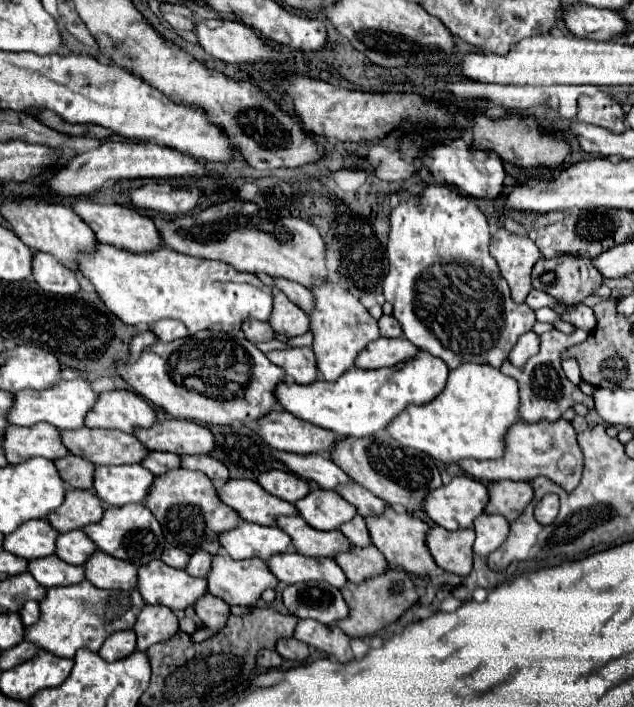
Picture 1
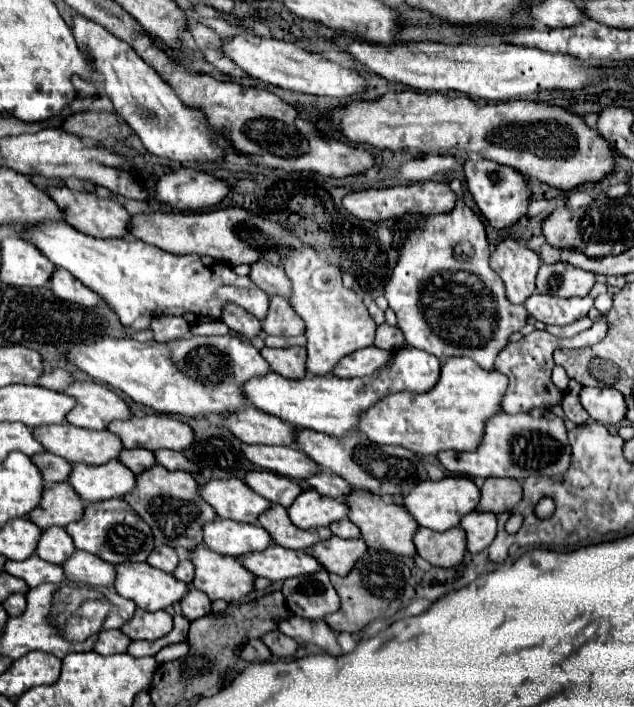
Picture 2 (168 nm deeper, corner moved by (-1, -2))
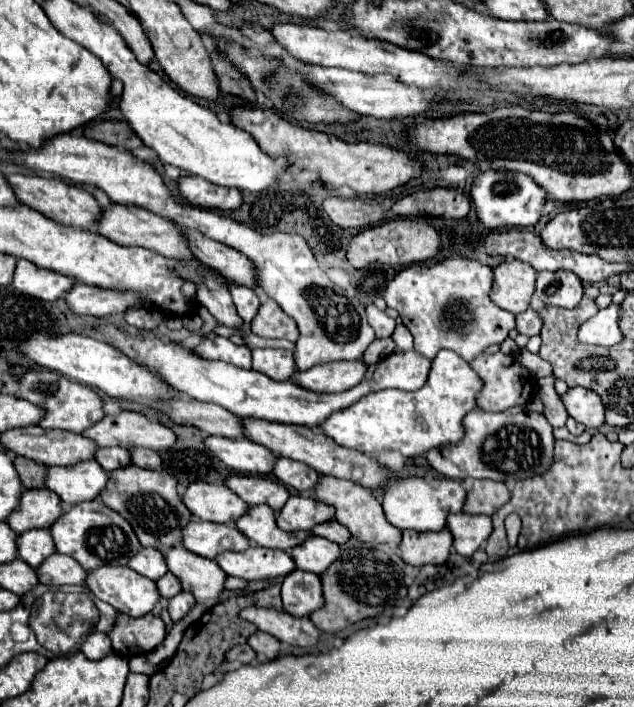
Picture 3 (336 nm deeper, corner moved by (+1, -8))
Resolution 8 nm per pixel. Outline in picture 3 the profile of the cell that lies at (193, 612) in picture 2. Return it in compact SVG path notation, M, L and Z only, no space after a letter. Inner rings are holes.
M178 592L174 598L168 600L168 614L174 622L178 622L180 618L186 616L186 612L196 604L194 596L190 596L188 592Z

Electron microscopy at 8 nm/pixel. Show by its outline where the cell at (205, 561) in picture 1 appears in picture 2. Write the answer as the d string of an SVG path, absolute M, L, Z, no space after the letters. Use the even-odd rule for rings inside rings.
M182 560L172 574L178 580L184 580L186 584L192 584L192 580L194 580L194 564L192 564L192 560Z

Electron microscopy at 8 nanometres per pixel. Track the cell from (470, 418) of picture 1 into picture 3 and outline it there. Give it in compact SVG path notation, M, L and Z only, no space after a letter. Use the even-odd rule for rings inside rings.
M440 350L432 360L432 370L420 390L378 390L366 394L344 410L330 414L320 430L344 448L364 454L378 450L396 450L406 458L426 454L428 450L458 442L464 436L462 418L476 408L476 396L482 388L478 374L452 350Z

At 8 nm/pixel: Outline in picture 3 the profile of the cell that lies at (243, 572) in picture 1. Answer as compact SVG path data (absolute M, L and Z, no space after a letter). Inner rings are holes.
M172 546L164 556L168 570L180 580L182 590L194 594L196 604L210 610L224 590L226 574L222 574L222 568L214 560L190 554L182 546Z

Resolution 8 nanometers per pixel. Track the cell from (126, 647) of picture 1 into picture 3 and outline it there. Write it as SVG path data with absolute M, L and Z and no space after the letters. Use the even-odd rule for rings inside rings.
M90 632L90 634L86 636L86 640L82 642L82 648L80 648L80 650L84 652L86 658L90 658L90 660L100 660L100 658L104 658L106 654L112 652L112 644L110 644L108 634L104 634L104 632Z

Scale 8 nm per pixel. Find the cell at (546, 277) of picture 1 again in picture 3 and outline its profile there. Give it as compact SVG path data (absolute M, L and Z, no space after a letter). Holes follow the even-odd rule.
M538 272L536 294L548 306L574 308L582 300L582 280L574 272Z

